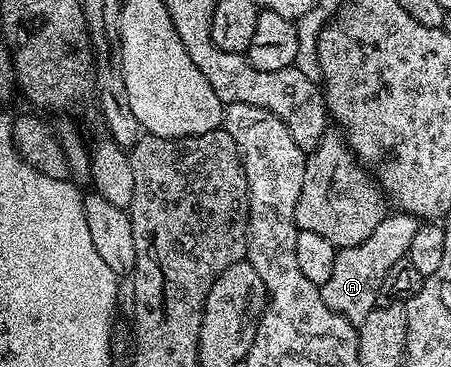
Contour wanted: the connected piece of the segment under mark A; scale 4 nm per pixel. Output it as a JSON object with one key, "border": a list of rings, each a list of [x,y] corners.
{"border":[[[400,211],[394,214],[394,217],[393,214],[385,216],[379,223],[379,227],[375,227],[373,234],[363,239],[363,243],[355,247],[338,249],[335,268],[331,270],[327,283],[319,286],[323,303],[327,303],[331,311],[347,318],[352,325],[361,326],[367,319],[367,315],[371,315],[371,311],[377,308],[379,304],[377,296],[381,293],[381,285],[383,289],[388,282],[391,267],[395,267],[395,263],[406,260],[411,239],[415,239],[418,218]]]}

